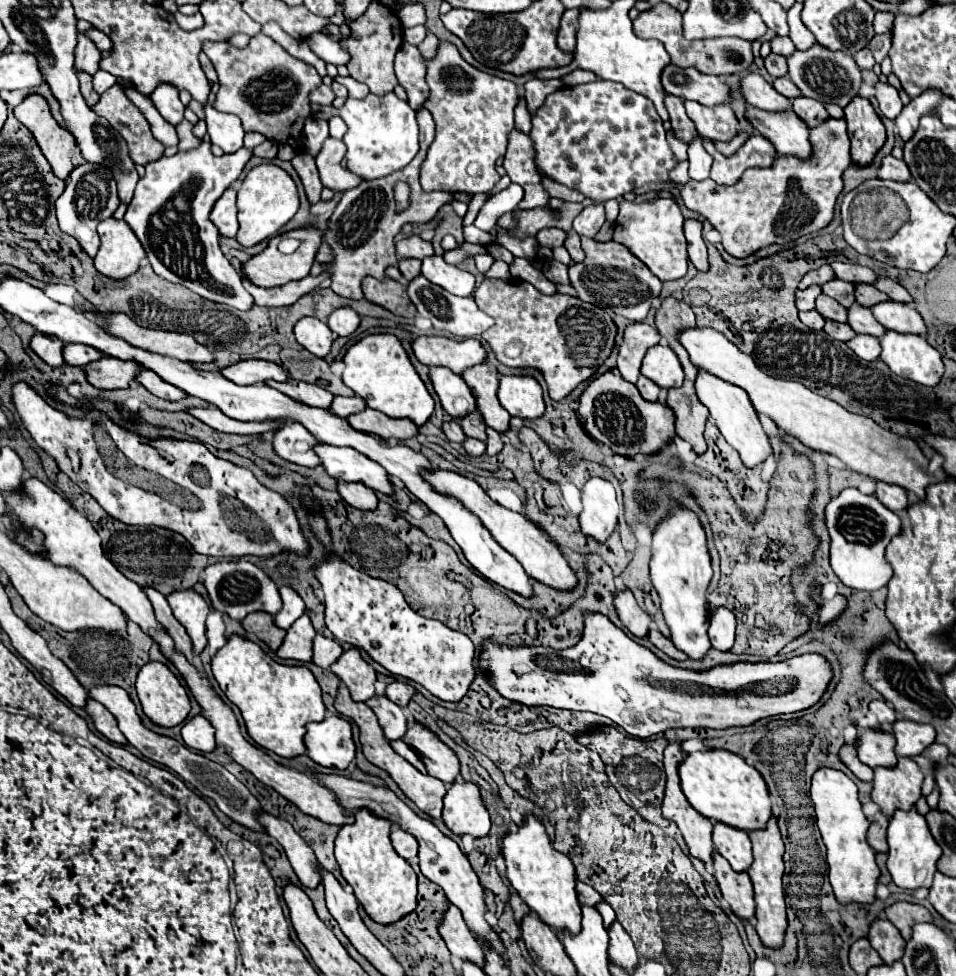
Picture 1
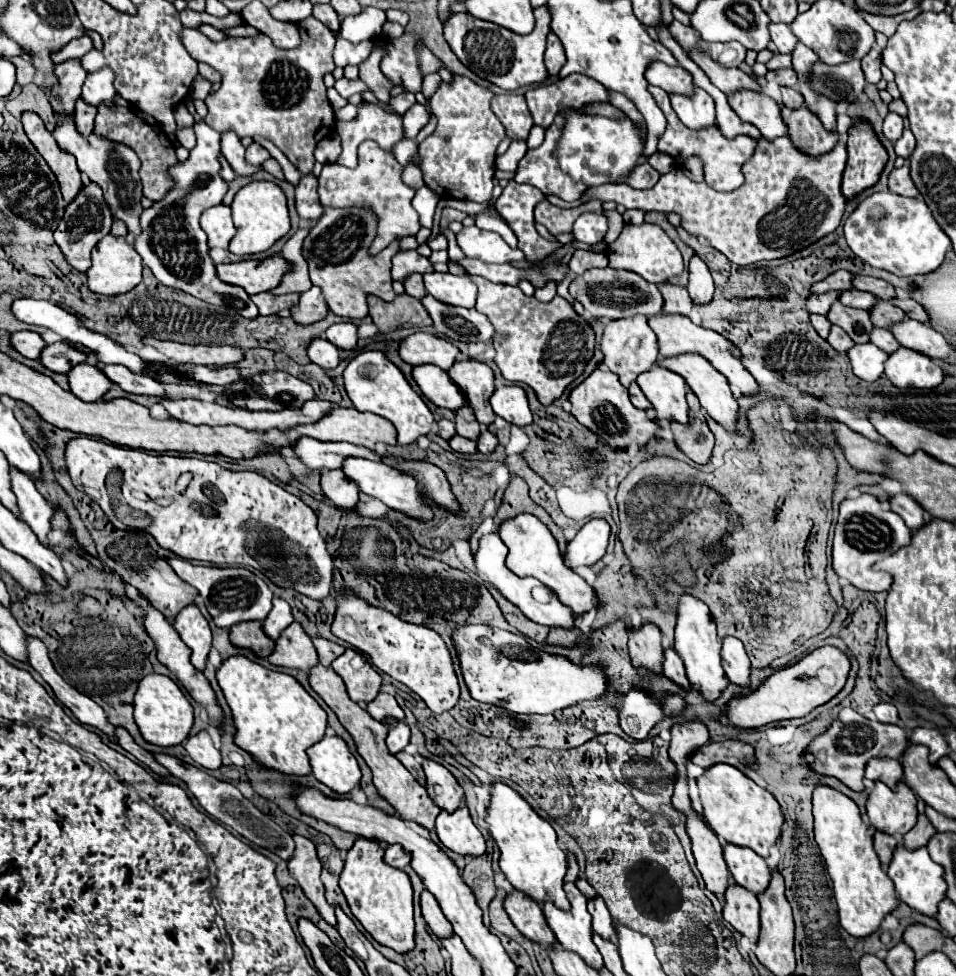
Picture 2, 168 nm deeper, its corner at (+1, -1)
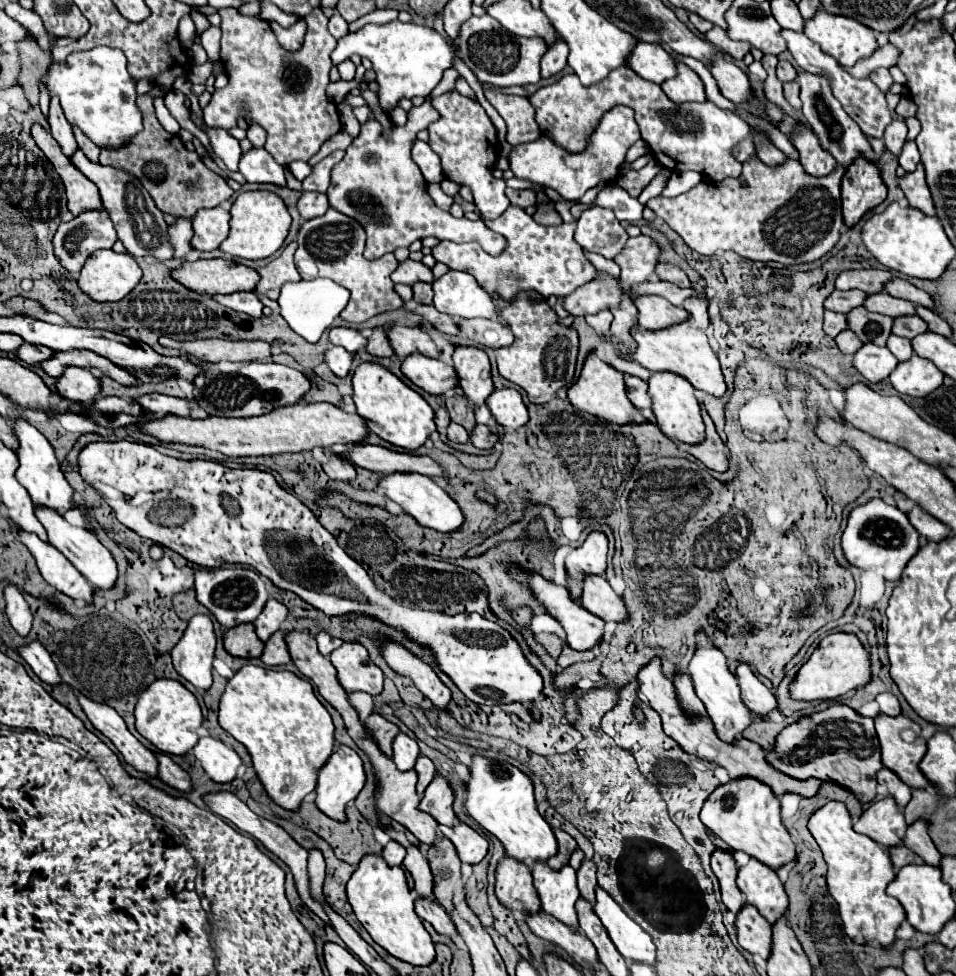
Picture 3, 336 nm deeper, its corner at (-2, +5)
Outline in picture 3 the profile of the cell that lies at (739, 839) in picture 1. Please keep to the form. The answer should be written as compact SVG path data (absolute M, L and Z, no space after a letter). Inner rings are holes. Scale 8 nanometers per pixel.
M750 858L748 864L738 870L736 884L746 896L746 902L756 906L770 924L786 914L788 898L782 882L776 872L770 870L766 864L760 864L760 860L756 862L756 858Z

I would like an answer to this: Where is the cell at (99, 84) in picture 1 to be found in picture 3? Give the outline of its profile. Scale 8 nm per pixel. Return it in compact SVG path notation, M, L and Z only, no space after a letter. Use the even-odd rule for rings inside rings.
M98 46L88 52L72 54L62 64L52 64L48 74L42 78L42 82L48 86L50 96L58 96L60 104L64 108L64 114L68 116L68 122L72 126L82 128L82 132L96 142L100 148L118 148L124 142L128 142L134 134L142 130L142 114L136 108L136 84L130 78L126 70L126 56L124 52L108 46Z

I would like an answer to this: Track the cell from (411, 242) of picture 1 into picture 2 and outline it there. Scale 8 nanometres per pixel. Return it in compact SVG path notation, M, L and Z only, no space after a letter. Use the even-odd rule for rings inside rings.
M411 250L411 252L397 252L393 256L393 268L391 268L393 280L403 282L411 274L427 274L431 270L433 270L431 262L427 258L423 258L423 256L419 256L415 250Z

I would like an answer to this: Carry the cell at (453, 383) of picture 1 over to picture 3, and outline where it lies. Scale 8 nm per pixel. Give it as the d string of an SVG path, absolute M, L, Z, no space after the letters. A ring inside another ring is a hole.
M422 354L408 356L402 362L402 372L412 380L412 384L426 390L428 394L446 394L458 386L458 376L452 366Z

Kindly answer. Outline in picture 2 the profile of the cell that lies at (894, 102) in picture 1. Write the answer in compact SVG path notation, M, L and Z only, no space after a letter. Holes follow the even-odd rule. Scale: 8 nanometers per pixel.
M889 112L883 122L883 136L889 142L897 142L901 138L901 134L903 134L903 118L899 114Z

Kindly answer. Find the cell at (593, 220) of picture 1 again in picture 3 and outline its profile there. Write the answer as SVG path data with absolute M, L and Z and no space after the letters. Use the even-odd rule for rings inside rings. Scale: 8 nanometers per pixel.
M592 206L586 208L578 218L574 238L582 248L590 252L598 252L606 258L614 258L624 248L628 234L622 228L622 224L616 220L612 210Z

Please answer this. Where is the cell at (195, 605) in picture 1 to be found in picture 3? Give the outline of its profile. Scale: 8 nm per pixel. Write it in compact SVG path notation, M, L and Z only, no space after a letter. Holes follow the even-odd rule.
M196 614L188 622L184 636L172 648L172 662L176 672L192 682L198 690L206 690L212 684L212 658L216 648L216 636L210 616Z

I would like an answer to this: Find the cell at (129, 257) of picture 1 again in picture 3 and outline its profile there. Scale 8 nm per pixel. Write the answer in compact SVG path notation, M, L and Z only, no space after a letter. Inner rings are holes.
M98 250L92 254L78 278L78 286L98 302L122 300L142 278L142 270L134 256L124 252Z

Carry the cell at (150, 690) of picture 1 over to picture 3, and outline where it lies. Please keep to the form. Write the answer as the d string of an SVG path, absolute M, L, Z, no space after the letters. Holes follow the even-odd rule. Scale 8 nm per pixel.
M156 678L138 698L136 710L136 730L150 740L160 752L166 754L186 754L198 742L198 728L202 726L202 710L196 696L184 688L178 680Z

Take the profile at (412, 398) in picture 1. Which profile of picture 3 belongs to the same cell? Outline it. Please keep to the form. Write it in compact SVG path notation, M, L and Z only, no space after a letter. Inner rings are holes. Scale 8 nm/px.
M362 362L354 370L352 386L352 398L358 408L358 414L364 416L368 428L386 442L404 450L416 450L426 442L428 434L436 430L434 410L428 406L428 402L416 390L406 386L398 376L394 376L388 368L376 362Z

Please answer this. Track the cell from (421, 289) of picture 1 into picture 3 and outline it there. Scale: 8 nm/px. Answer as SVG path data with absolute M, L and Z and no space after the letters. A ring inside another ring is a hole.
M472 318L472 320L456 320L460 324L460 334L476 344L490 346L490 348L500 348L512 344L514 336L508 326L504 326L498 320L488 320L488 318Z

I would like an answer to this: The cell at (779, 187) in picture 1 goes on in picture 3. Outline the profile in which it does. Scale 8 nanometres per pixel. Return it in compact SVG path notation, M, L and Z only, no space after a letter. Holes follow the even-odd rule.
M752 156L752 160L744 162L744 170L738 178L728 178L722 182L700 182L688 192L674 198L656 196L648 200L646 206L652 208L656 216L664 220L672 230L676 230L692 250L704 256L732 250L748 260L772 260L784 266L792 266L822 258L838 242L840 230L844 228L840 204L842 174L844 168L838 166L832 176L808 176L802 164L790 156L786 156L786 160L778 166L768 166L760 158Z

